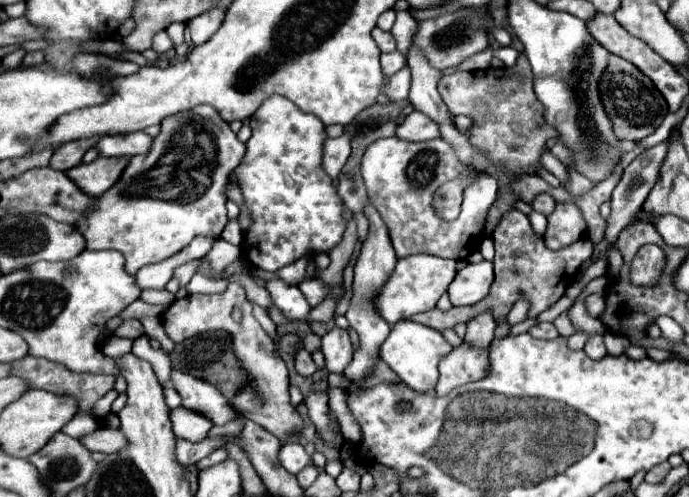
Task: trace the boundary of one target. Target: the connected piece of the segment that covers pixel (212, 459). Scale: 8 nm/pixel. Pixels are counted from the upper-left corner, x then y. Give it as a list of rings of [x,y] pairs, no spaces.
[[[217,449],[217,451],[213,451],[209,457],[201,459],[201,461],[197,463],[197,467],[199,467],[199,471],[201,471],[201,469],[207,469],[207,467],[211,467],[211,465],[217,465],[219,461],[225,461],[225,459],[227,459],[227,451],[225,451],[225,449]]]

